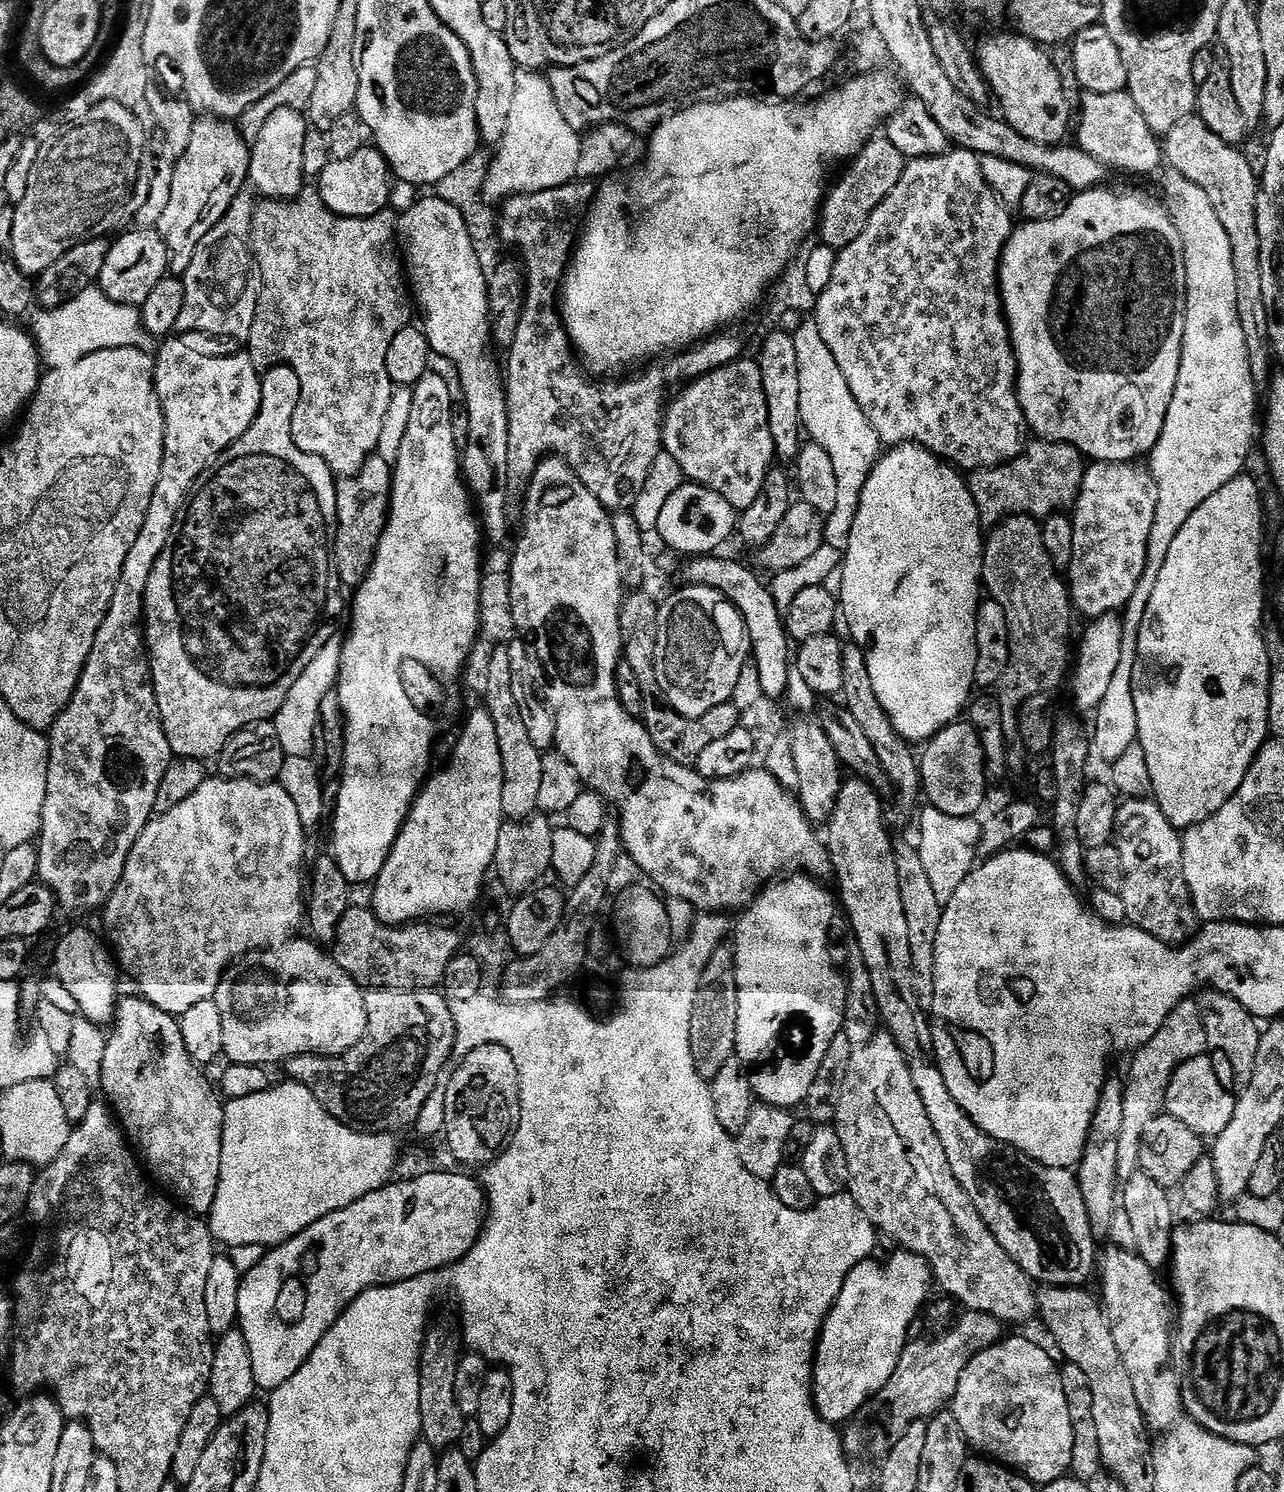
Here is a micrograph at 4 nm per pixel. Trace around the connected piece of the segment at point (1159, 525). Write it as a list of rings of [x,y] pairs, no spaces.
[[[1177,168],[1165,171],[1164,184],[1168,190],[1166,207],[1178,226],[1178,234],[1182,238],[1184,257],[1186,258],[1186,326],[1182,338],[1182,362],[1178,370],[1178,386],[1174,386],[1174,398],[1170,402],[1170,410],[1166,414],[1166,422],[1162,426],[1162,434],[1150,453],[1150,471],[1158,486],[1158,510],[1154,514],[1154,530],[1150,530],[1150,546],[1146,554],[1146,570],[1138,586],[1130,598],[1130,602],[1122,610],[1122,658],[1118,661],[1118,670],[1106,689],[1102,702],[1094,713],[1096,729],[1091,729],[1092,748],[1100,759],[1115,762],[1110,782],[1117,793],[1125,799],[1145,799],[1152,791],[1149,767],[1146,765],[1146,752],[1138,740],[1138,710],[1134,710],[1134,690],[1132,689],[1132,672],[1136,669],[1138,638],[1142,630],[1142,622],[1146,618],[1146,606],[1150,606],[1150,598],[1154,594],[1154,586],[1158,582],[1158,574],[1162,574],[1162,566],[1166,566],[1166,554],[1170,554],[1170,546],[1174,546],[1174,538],[1178,538],[1178,530],[1186,526],[1186,518],[1210,498],[1210,494],[1218,494],[1226,482],[1245,471],[1244,463],[1252,452],[1252,443],[1258,440],[1258,416],[1256,420],[1256,392],[1258,386],[1250,374],[1250,358],[1246,350],[1246,338],[1242,330],[1242,322],[1238,322],[1238,289],[1234,283],[1234,258],[1230,258],[1230,238],[1226,238],[1226,229],[1218,219],[1218,214],[1206,198],[1206,190],[1196,186],[1190,178],[1186,178]]]

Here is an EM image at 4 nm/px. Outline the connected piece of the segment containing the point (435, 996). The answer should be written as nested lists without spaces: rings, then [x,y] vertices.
[[[373,988],[365,991],[364,1001],[366,1034],[362,1034],[358,1046],[350,1046],[341,1056],[295,1056],[283,1061],[282,1068],[288,1071],[289,1081],[306,1086],[338,1122],[360,1132],[400,1134],[403,1128],[411,1129],[415,1125],[419,1111],[436,1088],[448,1060],[453,1059],[454,1015],[448,997],[431,988],[415,988],[413,992]]]

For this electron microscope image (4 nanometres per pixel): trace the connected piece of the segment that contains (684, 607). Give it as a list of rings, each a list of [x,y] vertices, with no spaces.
[[[680,586],[660,604],[654,670],[668,707],[688,720],[731,701],[738,674],[750,658],[752,640],[739,610],[717,588]]]

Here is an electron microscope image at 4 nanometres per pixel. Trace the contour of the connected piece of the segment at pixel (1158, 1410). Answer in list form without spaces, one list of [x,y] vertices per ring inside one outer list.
[[[1108,1248],[1098,1256],[1098,1280],[1100,1276],[1099,1299],[1102,1301],[1104,1315],[1108,1318],[1110,1334],[1114,1334],[1114,1346],[1118,1346],[1118,1354],[1122,1358],[1122,1366],[1126,1366],[1126,1374],[1130,1374],[1130,1383],[1134,1386],[1134,1395],[1138,1398],[1138,1406],[1142,1408],[1144,1421],[1153,1433],[1163,1434],[1182,1418],[1184,1400],[1180,1396],[1180,1378],[1175,1371],[1164,1372],[1170,1368],[1174,1356],[1174,1312],[1168,1309],[1168,1296],[1160,1285],[1157,1273],[1135,1251],[1124,1248]]]

